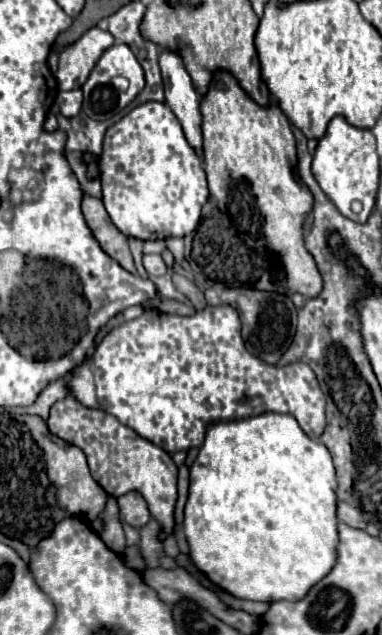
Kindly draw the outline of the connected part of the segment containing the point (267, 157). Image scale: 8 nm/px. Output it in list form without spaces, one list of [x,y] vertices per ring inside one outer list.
[[[216,70],[212,76],[212,82],[208,86],[208,92],[202,96],[200,100],[200,112],[202,112],[202,138],[204,138],[204,146],[202,146],[202,158],[204,158],[204,170],[208,174],[208,188],[210,188],[210,198],[208,204],[202,210],[202,222],[194,234],[194,242],[192,242],[192,260],[202,268],[202,272],[206,274],[208,280],[212,282],[220,282],[226,288],[258,288],[258,290],[268,290],[268,292],[280,292],[280,294],[294,294],[300,292],[302,296],[310,298],[310,296],[318,296],[318,292],[322,290],[322,278],[320,272],[314,264],[314,258],[306,252],[304,248],[304,234],[302,234],[302,222],[308,216],[308,212],[312,210],[312,196],[308,186],[302,182],[302,178],[298,174],[294,174],[294,166],[296,166],[296,142],[294,142],[294,134],[290,130],[290,122],[286,118],[286,114],[280,110],[278,102],[274,98],[270,98],[268,106],[260,106],[258,102],[254,102],[246,90],[238,84],[238,80],[226,72],[226,70]]]

